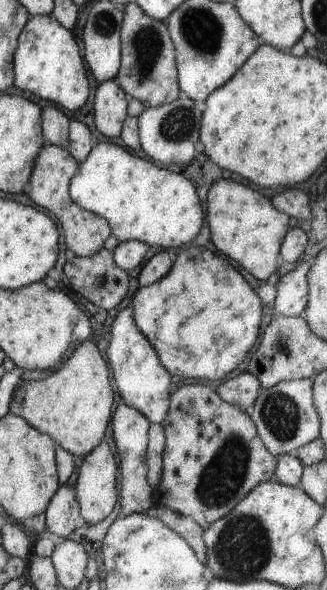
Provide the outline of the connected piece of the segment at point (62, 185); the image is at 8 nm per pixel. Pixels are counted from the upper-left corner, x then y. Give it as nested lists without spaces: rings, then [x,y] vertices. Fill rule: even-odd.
[[[48,144],[36,157],[34,171],[23,192],[39,205],[40,209],[48,209],[48,213],[52,213],[60,221],[60,229],[63,229],[64,243],[69,254],[88,257],[96,255],[99,249],[102,249],[106,237],[110,235],[110,227],[103,217],[90,213],[71,197],[70,183],[79,169],[80,163],[67,148]]]

